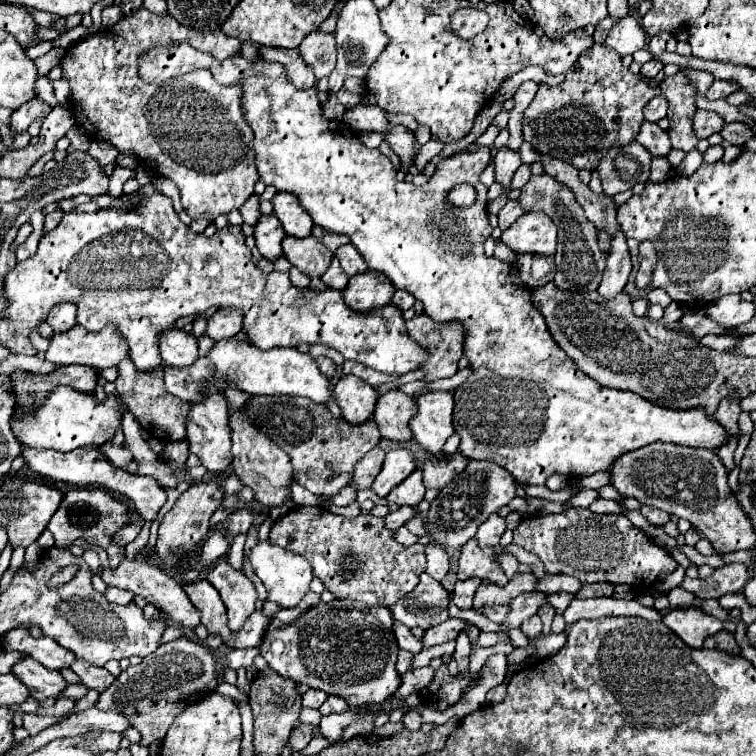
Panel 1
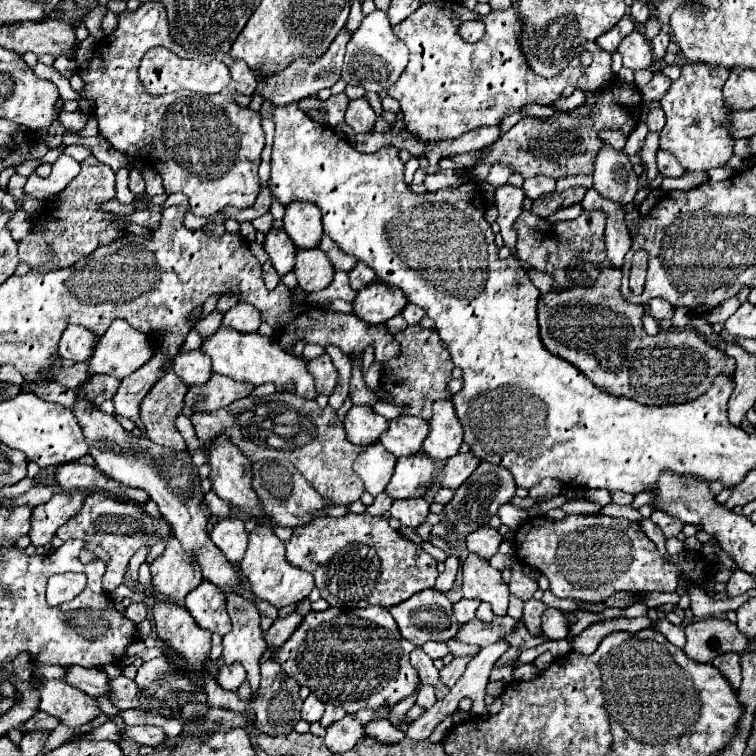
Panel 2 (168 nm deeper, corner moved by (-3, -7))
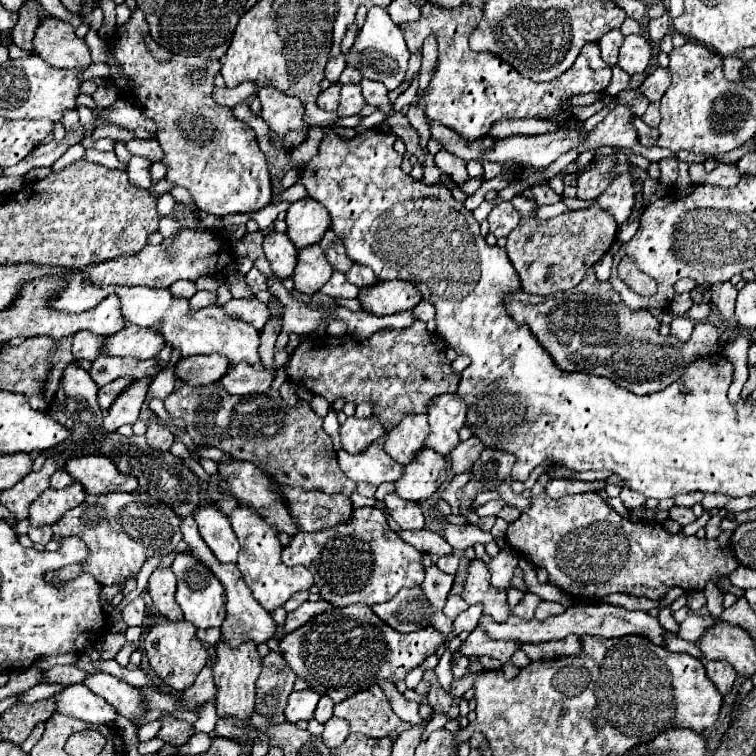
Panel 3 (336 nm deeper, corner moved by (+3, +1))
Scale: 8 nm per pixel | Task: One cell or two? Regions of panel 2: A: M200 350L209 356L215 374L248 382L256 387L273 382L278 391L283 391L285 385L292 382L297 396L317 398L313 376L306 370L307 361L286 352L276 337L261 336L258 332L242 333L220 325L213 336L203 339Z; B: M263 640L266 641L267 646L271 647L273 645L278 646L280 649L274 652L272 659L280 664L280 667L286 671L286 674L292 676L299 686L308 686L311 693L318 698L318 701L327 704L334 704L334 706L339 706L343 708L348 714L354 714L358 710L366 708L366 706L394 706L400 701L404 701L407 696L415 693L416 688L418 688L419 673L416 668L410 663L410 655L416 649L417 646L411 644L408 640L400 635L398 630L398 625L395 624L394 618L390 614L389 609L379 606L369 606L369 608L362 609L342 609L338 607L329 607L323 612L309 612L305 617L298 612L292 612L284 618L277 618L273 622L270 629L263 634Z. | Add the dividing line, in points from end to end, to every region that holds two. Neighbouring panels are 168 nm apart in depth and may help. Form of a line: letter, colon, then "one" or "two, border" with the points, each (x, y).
A: one
B: two, border (304, 617), (300, 625), (278, 646)

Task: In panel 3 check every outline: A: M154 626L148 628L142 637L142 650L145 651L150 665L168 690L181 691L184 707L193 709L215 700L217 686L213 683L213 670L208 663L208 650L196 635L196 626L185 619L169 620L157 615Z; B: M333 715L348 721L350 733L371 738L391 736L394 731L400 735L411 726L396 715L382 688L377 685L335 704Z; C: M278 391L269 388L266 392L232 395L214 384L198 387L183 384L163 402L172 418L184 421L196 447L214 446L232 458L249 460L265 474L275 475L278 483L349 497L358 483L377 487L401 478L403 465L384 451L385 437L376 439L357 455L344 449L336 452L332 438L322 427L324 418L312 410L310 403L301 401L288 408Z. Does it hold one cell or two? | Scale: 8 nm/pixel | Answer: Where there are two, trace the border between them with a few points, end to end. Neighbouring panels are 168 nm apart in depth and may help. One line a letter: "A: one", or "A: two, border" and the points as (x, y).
A: two, border (207, 665), (197, 674), (193, 683), (182, 692)
B: one
C: two, border (337, 452), (335, 456), (340, 470), (357, 483)

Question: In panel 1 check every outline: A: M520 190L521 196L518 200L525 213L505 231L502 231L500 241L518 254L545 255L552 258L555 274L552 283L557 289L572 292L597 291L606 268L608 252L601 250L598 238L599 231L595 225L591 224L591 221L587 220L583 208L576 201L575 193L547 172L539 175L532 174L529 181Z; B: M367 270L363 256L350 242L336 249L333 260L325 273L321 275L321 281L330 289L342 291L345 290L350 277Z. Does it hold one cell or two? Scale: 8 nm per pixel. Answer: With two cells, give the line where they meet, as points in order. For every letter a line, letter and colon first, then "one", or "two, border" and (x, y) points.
A: two, border (525, 212), (540, 209), (554, 222), (557, 228), (557, 244), (552, 257)
B: two, border (334, 257), (338, 260), (342, 270), (349, 278)

